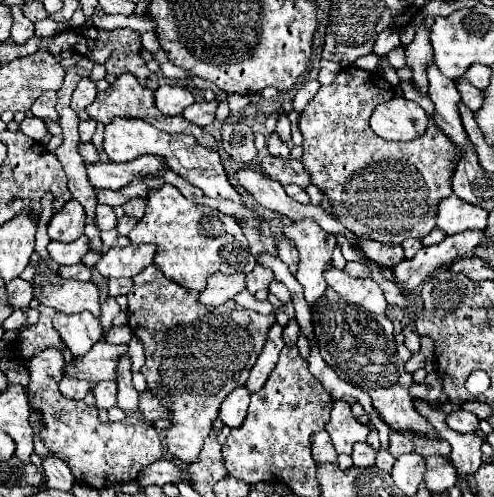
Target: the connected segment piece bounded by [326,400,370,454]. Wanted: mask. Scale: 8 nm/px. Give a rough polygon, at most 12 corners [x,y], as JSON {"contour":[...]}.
{"contour":[[336,400],[326,424],[338,454],[350,454],[366,442],[368,426],[360,424],[350,404]]}

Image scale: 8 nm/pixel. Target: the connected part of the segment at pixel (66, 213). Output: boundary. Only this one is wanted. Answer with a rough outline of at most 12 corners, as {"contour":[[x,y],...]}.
{"contour":[[70,200],[52,216],[48,236],[74,242],[84,234],[86,214]]}

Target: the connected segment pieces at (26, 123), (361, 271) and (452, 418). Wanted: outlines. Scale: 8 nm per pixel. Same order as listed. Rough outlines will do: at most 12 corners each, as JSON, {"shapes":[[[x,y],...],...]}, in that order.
{"shapes":[[[26,116],[20,130],[40,142],[48,132],[44,120]],[[348,262],[344,272],[352,278],[368,278],[368,266]],[[466,410],[446,416],[446,424],[456,432],[478,430],[478,416]]]}

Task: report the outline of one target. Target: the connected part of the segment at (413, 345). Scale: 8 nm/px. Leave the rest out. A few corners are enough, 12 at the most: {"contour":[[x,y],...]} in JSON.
{"contour":[[404,328],[404,346],[412,354],[420,352],[420,336]]}

